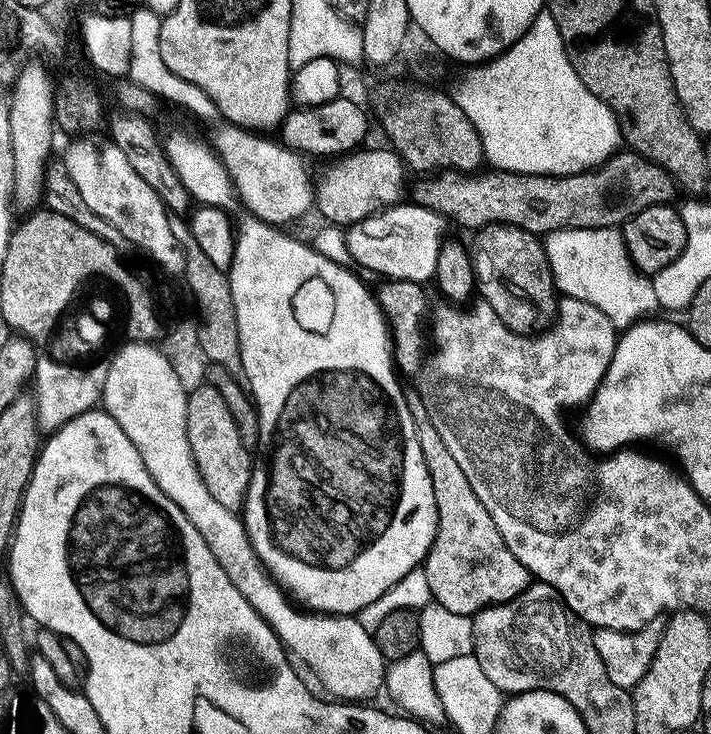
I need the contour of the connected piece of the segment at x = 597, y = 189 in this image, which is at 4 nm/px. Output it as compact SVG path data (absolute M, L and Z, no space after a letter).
M631 150L621 151L619 154L613 156L608 163L602 165L602 167L590 172L583 172L577 176L518 176L514 172L501 172L499 170L492 170L489 171L489 173L489 176L484 176L485 174L459 174L456 172L445 172L437 175L435 178L421 179L424 181L422 181L416 188L416 197L414 197L415 203L419 205L419 207L428 208L432 212L440 213L445 220L451 222L453 225L461 224L464 228L479 230L481 228L488 228L491 224L509 224L510 226L521 228L522 230L532 233L533 236L539 236L541 238L547 238L554 232L564 232L567 228L570 230L602 230L603 228L619 229L638 214L642 214L642 210L650 210L659 204L672 206L677 203L676 192L678 193L678 185L676 179L662 166L658 166L654 162L650 162L645 158L645 156L639 156L637 152Z

